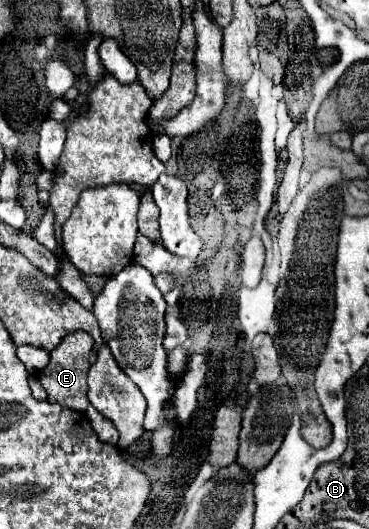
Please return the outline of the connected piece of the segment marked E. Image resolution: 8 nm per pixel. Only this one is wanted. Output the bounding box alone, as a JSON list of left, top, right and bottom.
[35,330,93,412]

